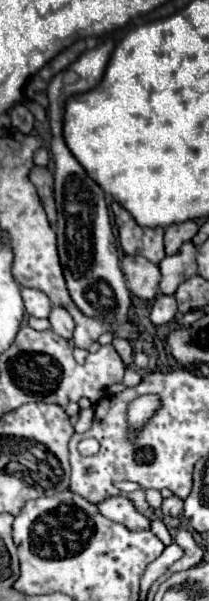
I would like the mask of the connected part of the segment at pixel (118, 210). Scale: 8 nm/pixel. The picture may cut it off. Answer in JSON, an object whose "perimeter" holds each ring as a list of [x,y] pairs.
{"perimeter":[[[112,204],[114,222],[120,236],[120,246],[128,256],[144,256],[150,262],[158,264],[164,254],[164,228],[144,228],[134,222],[130,212],[126,212],[120,204]]]}

